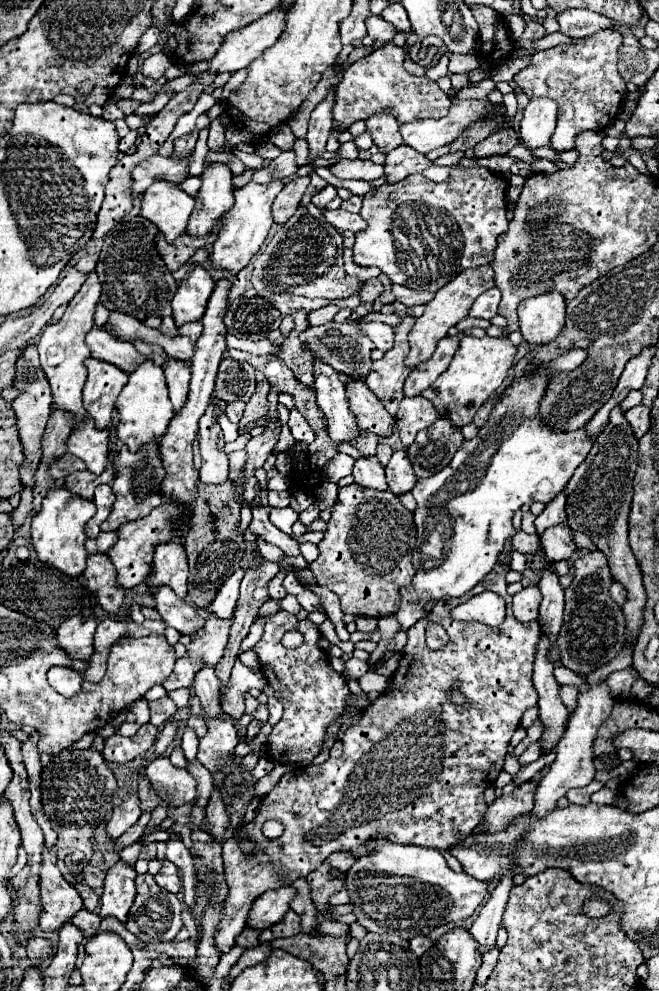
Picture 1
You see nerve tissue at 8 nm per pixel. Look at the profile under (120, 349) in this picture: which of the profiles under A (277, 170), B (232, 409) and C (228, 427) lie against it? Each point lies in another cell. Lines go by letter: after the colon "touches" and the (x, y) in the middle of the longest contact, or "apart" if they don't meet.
A: apart
B: apart
C: apart

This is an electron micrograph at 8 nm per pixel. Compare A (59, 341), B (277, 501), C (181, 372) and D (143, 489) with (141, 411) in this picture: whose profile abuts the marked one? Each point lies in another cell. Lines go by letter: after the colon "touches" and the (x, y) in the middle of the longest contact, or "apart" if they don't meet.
A: apart
B: apart
C: touches (168, 392)
D: touches (141, 446)

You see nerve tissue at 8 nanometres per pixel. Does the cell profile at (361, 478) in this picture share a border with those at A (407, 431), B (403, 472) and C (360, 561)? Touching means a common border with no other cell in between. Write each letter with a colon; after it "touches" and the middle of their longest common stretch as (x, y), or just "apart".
A: apart
B: touches (385, 478)
C: touches (371, 487)

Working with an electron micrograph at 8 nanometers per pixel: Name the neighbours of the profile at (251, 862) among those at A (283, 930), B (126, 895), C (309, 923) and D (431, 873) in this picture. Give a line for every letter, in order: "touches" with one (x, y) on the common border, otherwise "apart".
A: apart
B: apart
C: touches (297, 878)
D: touches (402, 842)

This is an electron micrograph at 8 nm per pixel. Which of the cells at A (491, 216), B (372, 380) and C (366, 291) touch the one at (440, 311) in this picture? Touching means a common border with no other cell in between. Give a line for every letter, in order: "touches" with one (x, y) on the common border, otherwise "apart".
A: touches (461, 271)
B: touches (409, 345)
C: apart

